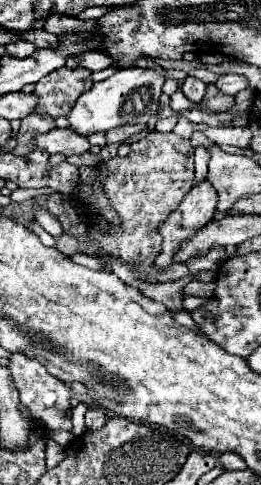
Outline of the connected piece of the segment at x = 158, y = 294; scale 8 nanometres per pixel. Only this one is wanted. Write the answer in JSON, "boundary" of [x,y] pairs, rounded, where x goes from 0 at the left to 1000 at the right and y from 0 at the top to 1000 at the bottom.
{"boundary":[[[693,571],[678,579],[655,579],[655,584],[625,584],[625,588],[548,588],[540,600],[594,616],[594,621],[617,621],[640,637],[655,641],[686,641],[701,637],[693,629],[693,612],[701,612],[701,592],[724,584],[732,575],[724,571]]]}

